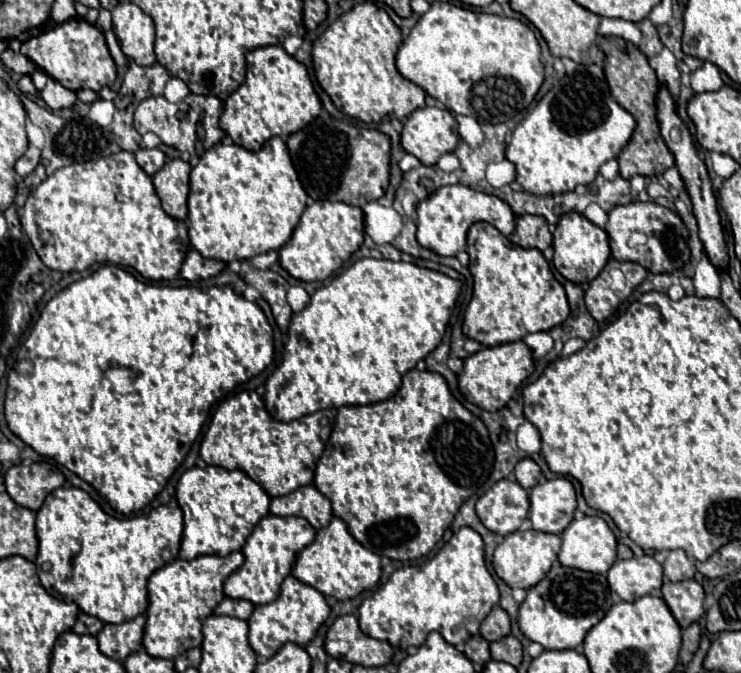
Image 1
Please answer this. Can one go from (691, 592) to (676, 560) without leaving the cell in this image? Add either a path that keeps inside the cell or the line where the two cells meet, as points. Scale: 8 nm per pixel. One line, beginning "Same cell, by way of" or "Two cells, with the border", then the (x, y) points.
Two cells, with the border (664, 578), (668, 578), (670, 581), (673, 582), (685, 581), (686, 579), (694, 578)

